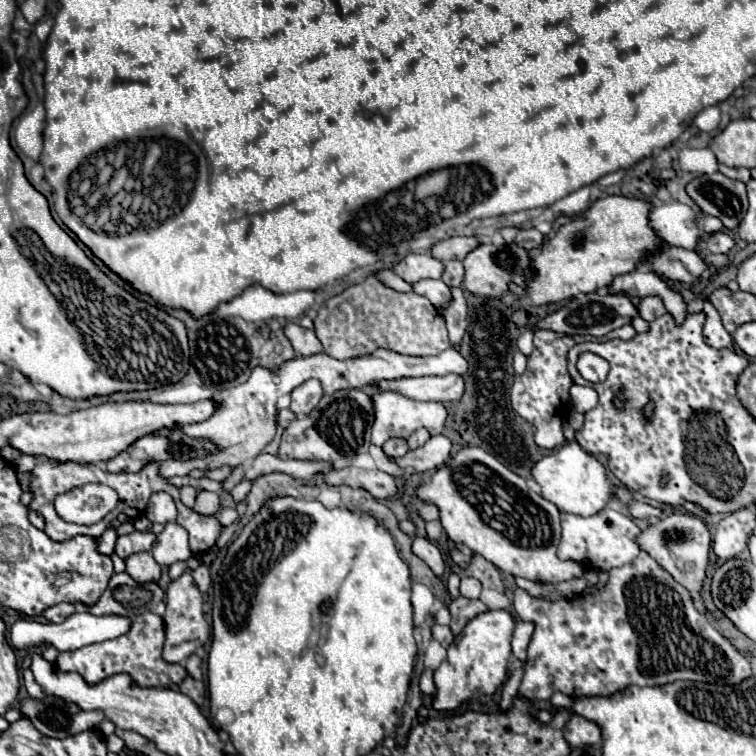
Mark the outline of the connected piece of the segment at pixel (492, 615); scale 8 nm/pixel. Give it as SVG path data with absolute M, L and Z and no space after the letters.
M490 609L476 615L462 629L460 637L448 647L446 661L434 671L434 681L438 695L434 697L434 709L450 711L460 703L468 701L476 693L492 695L508 677L508 659L510 659L510 641L514 631L514 619L504 609Z

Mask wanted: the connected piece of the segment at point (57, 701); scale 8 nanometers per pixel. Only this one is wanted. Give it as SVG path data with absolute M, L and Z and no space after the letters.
M28 697L22 703L22 713L40 733L56 739L88 731L104 719L104 713L82 711L78 705L72 705L60 697L44 697L42 701Z

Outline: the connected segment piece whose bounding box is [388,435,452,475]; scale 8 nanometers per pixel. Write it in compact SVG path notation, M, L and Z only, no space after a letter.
M444 435L430 437L422 447L410 449L404 457L388 457L392 463L396 463L402 469L412 469L414 473L424 473L430 469L442 467L450 459L452 443Z

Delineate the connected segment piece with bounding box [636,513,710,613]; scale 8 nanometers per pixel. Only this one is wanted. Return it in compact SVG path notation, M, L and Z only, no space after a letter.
M672 513L658 523L648 525L640 531L640 537L636 537L636 543L642 551L646 551L662 569L666 569L680 585L684 585L696 609L700 613L706 613L704 599L702 599L702 583L706 579L706 567L708 567L708 553L710 553L710 531L706 523L700 517L688 515L688 513Z

